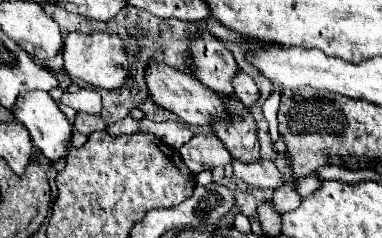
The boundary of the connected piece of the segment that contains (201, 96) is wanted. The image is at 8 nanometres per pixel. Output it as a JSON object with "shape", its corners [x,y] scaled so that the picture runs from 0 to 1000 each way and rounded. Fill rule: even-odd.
{"shape":[[[390,261],[380,286],[380,345],[385,345],[385,403],[401,437],[463,479],[484,521],[516,521],[547,538],[558,496],[589,496],[589,454],[579,429],[579,403],[552,387],[542,361],[531,361],[505,311],[474,303],[453,277]]]}

